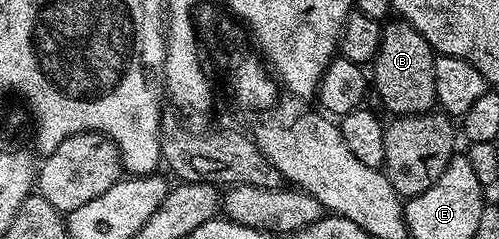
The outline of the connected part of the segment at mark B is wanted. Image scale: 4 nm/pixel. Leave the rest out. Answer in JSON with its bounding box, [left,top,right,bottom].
[372,17,438,116]

